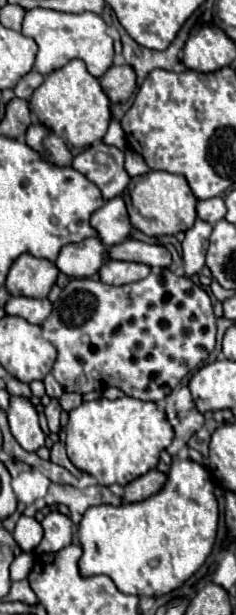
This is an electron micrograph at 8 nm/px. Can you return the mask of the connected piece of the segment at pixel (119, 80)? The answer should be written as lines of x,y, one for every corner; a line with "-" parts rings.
112,65
100,77
100,85
102,85
102,89
110,101
122,103
132,95
132,91
136,87
134,69
130,65

